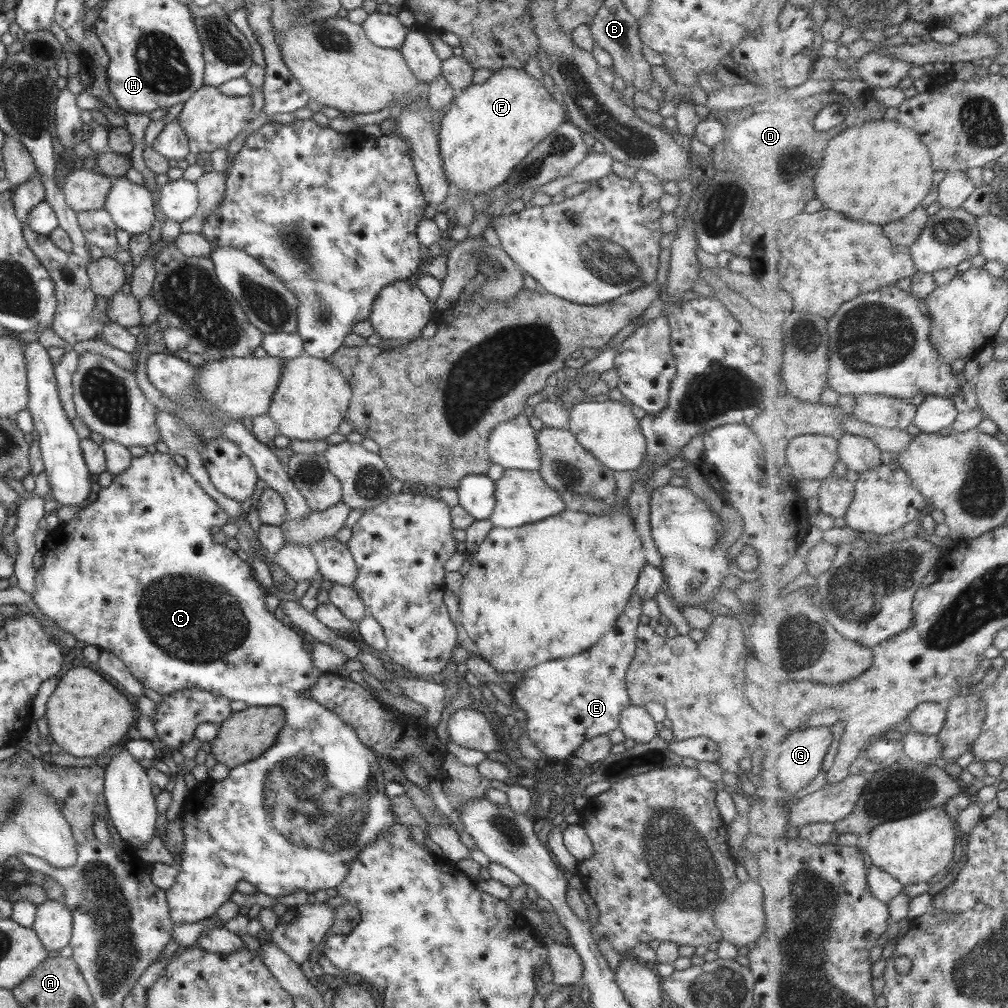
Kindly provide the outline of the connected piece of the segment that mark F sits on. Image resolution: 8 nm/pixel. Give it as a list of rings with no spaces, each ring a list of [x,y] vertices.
[[[500,68],[497,73],[491,74],[489,78],[482,84],[472,84],[467,86],[462,92],[456,93],[455,98],[451,100],[448,109],[446,110],[445,116],[441,118],[441,122],[439,123],[439,128],[437,129],[438,136],[438,148],[439,148],[439,157],[441,158],[441,166],[443,169],[443,176],[448,184],[453,184],[455,188],[457,188],[458,192],[467,192],[469,195],[479,195],[481,192],[485,192],[486,190],[497,191],[498,186],[501,184],[507,185],[507,180],[509,178],[510,172],[515,168],[529,152],[547,134],[553,132],[559,124],[566,122],[566,112],[562,105],[557,104],[553,100],[553,95],[549,94],[547,90],[544,88],[541,82],[533,79],[531,76],[528,76],[523,69],[516,68]]]

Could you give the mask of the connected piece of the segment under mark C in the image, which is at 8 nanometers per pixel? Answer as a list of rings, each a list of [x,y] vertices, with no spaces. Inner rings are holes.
[[[146,452],[145,455],[132,457],[129,466],[123,472],[112,475],[111,483],[100,488],[99,497],[93,503],[77,511],[72,519],[59,522],[59,525],[48,533],[42,549],[43,566],[36,571],[35,592],[32,596],[33,604],[39,612],[60,631],[71,634],[75,641],[84,642],[85,645],[93,644],[100,651],[117,656],[131,676],[146,689],[153,690],[163,697],[171,692],[200,689],[216,696],[223,696],[229,702],[244,702],[248,707],[277,706],[286,716],[283,731],[259,758],[228,769],[228,775],[223,780],[203,783],[186,797],[185,807],[179,813],[182,821],[183,848],[176,857],[178,871],[174,883],[165,891],[169,916],[173,924],[199,922],[210,918],[223,902],[230,900],[231,894],[235,892],[235,884],[239,880],[249,882],[267,901],[293,894],[296,890],[304,890],[307,893],[314,893],[316,890],[331,892],[345,878],[355,855],[369,842],[377,840],[377,834],[385,832],[389,825],[395,823],[390,811],[389,797],[384,793],[384,785],[387,782],[381,775],[381,768],[377,764],[374,752],[361,744],[353,729],[339,716],[307,697],[307,690],[315,684],[317,677],[323,674],[313,666],[306,650],[307,644],[292,626],[284,626],[265,609],[264,598],[267,590],[261,589],[251,575],[253,570],[249,561],[242,562],[235,555],[234,549],[217,544],[211,539],[209,527],[221,527],[228,520],[225,511],[205,494],[184,468],[174,463],[169,453]]]

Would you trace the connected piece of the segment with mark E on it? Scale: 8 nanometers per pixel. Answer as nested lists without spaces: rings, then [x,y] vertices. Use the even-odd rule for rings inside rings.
[[[632,593],[613,629],[597,643],[581,654],[528,668],[513,684],[514,708],[526,715],[524,731],[540,754],[555,760],[571,758],[583,741],[618,728],[619,714],[630,705],[625,675],[636,647],[641,606],[642,601]]]

